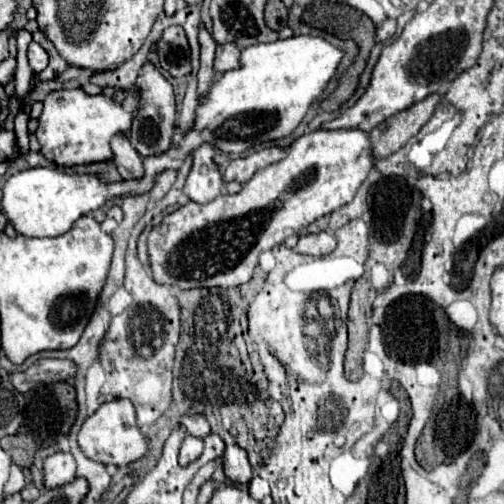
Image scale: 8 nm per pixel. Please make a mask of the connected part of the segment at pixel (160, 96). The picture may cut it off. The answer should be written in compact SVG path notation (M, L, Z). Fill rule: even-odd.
M145 62L139 78L133 84L135 90L135 100L139 104L137 112L133 114L133 124L129 130L129 138L133 148L141 154L159 154L165 152L171 146L171 138L173 138L173 130L175 130L175 94L173 94L173 86L165 80L165 76L151 64Z

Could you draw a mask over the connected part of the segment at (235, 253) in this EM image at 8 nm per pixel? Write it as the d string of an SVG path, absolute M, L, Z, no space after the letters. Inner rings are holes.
M315 130L297 138L283 160L259 170L241 186L241 192L219 194L207 204L189 200L185 206L163 216L161 226L153 228L149 234L149 258L155 282L181 286L181 290L213 286L233 288L249 282L263 250L283 244L287 236L301 232L317 218L349 204L373 164L375 158L371 156L369 134L363 130Z

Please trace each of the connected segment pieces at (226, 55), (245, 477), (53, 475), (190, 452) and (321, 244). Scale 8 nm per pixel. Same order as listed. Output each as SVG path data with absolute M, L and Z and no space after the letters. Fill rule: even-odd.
M219 44L217 46L217 54L215 54L215 64L213 70L215 72L227 72L233 68L239 68L239 54L241 50L235 44Z
M237 444L225 446L223 470L225 470L225 476L229 480L233 480L235 484L247 484L251 480L251 476L253 476L247 452Z
M57 452L43 460L43 484L47 490L75 480L75 458L69 452Z
M187 434L185 440L183 440L183 446L181 446L181 452L179 452L179 464L187 466L195 458L199 458L201 452L203 452L203 440L197 438L197 436Z
M317 232L317 234L301 234L293 250L297 254L325 256L325 254L331 254L335 246L337 246L337 240L331 232Z

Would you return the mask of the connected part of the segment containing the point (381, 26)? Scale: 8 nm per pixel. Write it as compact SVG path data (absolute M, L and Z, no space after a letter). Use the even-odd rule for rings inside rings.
M385 18L383 22L377 24L377 34L375 34L375 36L377 36L379 42L391 38L393 34L395 34L395 20L393 20L393 18Z

